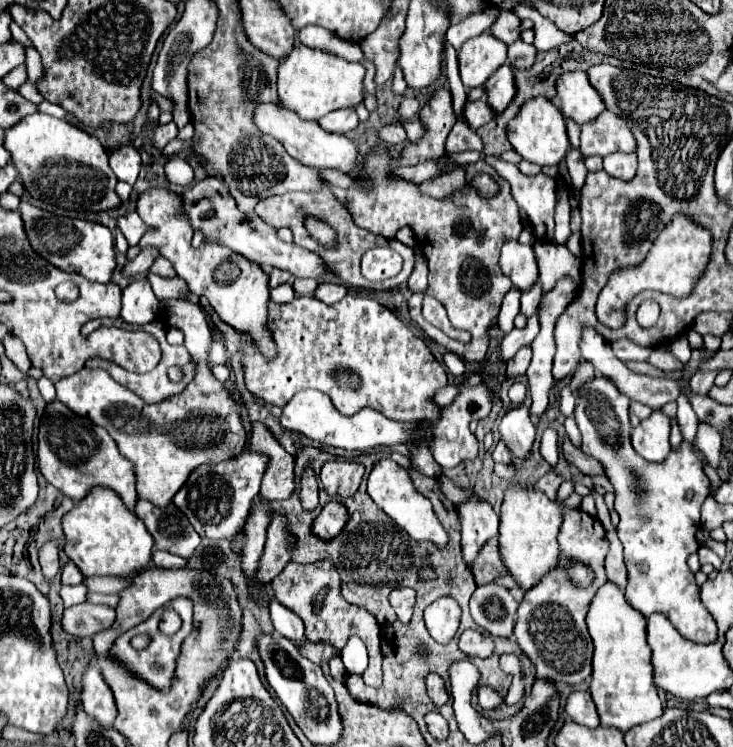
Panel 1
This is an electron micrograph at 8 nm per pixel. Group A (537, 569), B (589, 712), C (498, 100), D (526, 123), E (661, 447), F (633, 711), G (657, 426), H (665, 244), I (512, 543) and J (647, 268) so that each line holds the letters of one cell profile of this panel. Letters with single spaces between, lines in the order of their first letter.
A I
B
C
D
E G
F
H J

